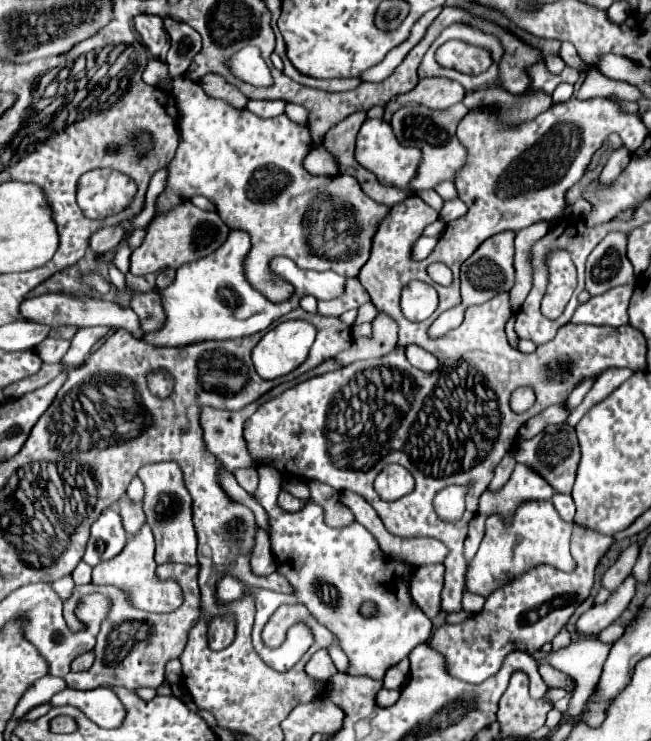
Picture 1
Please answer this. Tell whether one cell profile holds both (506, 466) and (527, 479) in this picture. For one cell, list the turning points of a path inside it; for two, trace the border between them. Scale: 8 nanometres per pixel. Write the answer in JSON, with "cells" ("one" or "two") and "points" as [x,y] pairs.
{"cells":"two","points":[[489,488],[491,490],[502,489],[510,480],[517,463]]}

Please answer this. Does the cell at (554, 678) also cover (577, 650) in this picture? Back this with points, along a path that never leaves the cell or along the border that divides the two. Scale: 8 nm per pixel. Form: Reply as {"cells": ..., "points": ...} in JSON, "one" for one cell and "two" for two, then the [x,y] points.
{"cells":"two","points":[[537,662],[541,660],[543,662],[550,662],[556,669],[570,674],[570,677],[576,682],[574,692]]}

